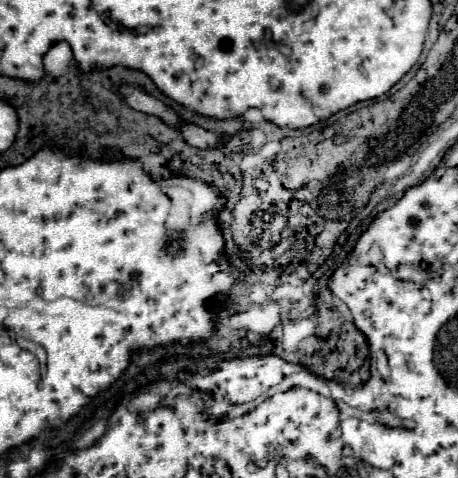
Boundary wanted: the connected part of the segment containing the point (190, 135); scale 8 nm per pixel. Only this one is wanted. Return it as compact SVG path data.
M180 126L180 132L188 144L198 146L198 148L210 148L210 146L218 144L218 140L220 140L220 136L216 136L214 132L208 132L198 126Z

